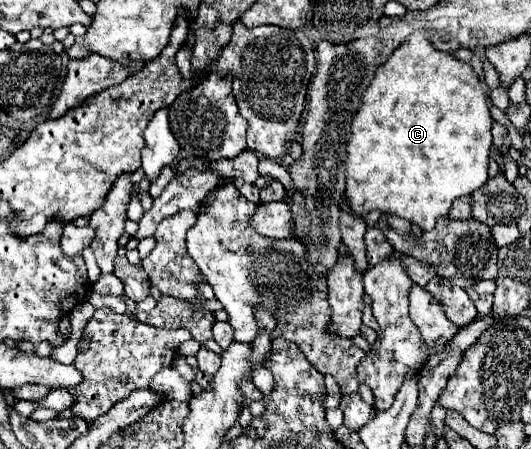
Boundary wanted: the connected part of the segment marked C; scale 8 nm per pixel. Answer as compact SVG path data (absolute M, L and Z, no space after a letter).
M413 32L389 60L377 68L363 96L361 110L353 118L347 144L347 200L361 216L371 210L383 210L415 222L421 230L431 230L437 218L449 214L455 198L467 196L487 182L493 122L491 100L471 62L437 50L431 44L431 32Z

